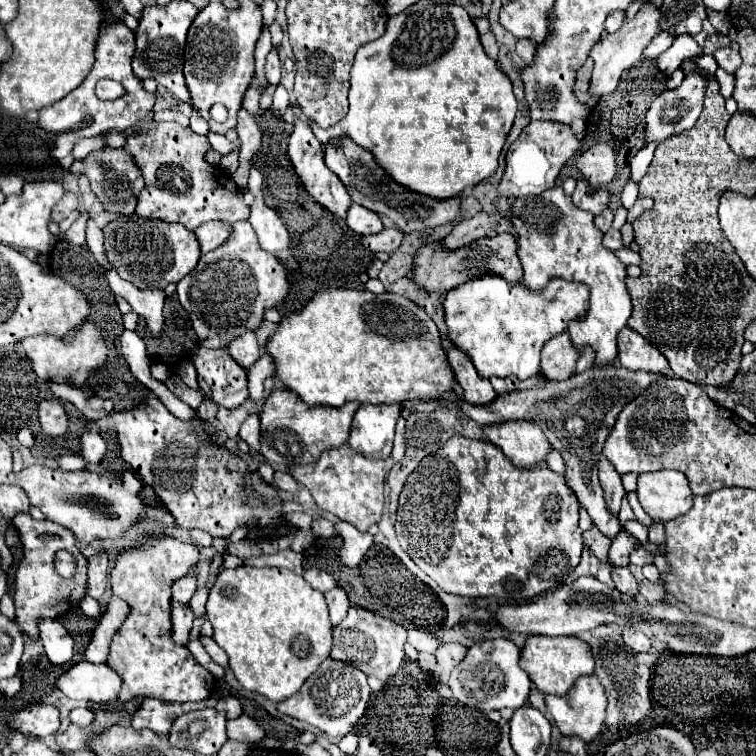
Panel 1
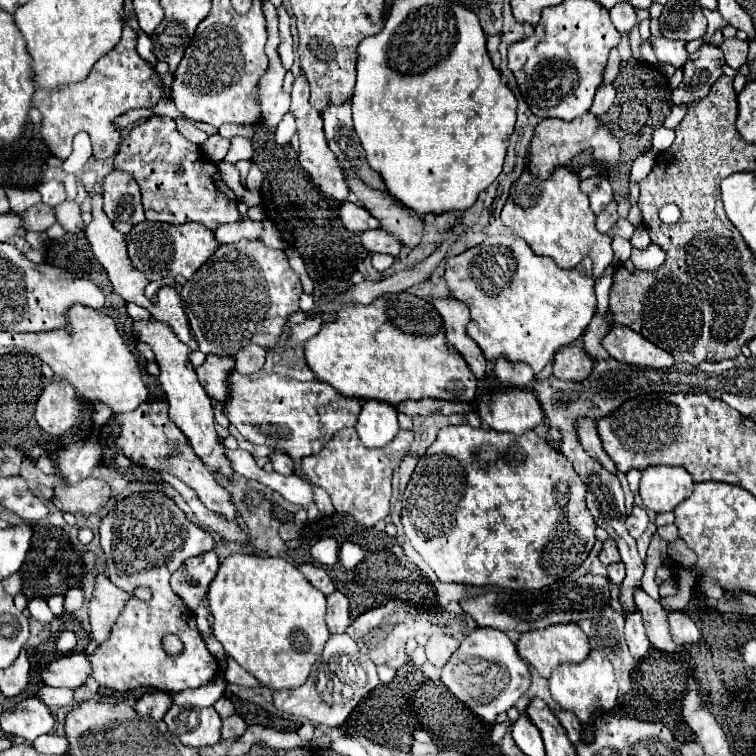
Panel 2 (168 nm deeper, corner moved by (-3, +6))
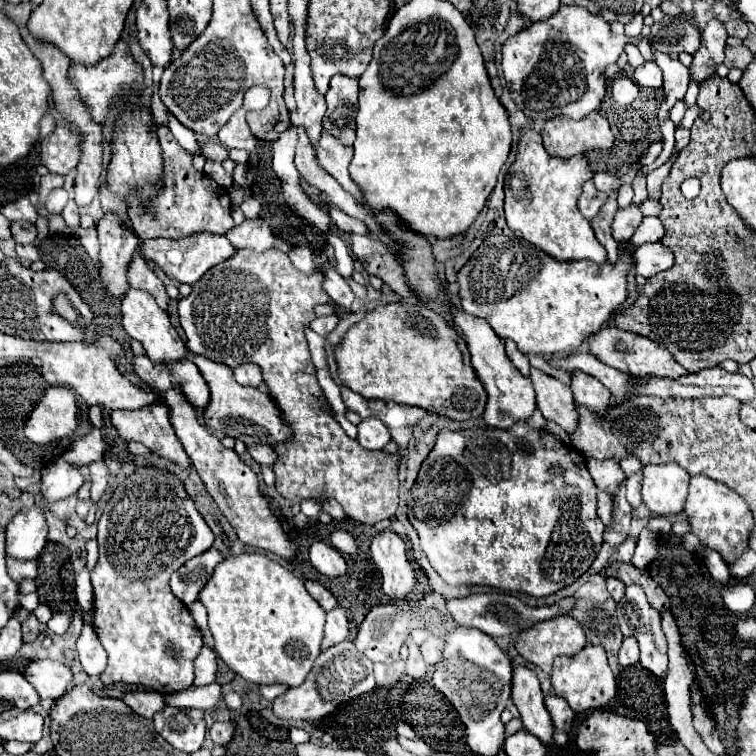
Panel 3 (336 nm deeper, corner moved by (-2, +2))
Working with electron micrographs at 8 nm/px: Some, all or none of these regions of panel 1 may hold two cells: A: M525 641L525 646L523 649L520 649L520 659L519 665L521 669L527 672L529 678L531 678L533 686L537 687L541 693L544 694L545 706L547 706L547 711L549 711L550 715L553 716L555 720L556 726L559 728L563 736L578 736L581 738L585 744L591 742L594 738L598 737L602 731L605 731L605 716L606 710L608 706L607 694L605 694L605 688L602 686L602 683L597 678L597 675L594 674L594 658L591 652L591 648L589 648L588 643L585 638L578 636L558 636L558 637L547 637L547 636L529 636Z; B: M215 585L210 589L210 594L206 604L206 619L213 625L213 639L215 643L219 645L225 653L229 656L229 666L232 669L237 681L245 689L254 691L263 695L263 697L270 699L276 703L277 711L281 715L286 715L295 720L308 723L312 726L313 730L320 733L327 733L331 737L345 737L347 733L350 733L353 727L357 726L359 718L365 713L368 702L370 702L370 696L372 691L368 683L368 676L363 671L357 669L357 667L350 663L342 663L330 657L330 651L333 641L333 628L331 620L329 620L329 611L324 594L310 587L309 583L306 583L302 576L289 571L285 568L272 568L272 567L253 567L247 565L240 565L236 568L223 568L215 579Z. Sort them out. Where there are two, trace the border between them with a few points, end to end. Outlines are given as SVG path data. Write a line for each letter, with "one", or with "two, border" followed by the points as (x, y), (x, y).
A: two, border (593, 674), (582, 674), (562, 695), (544, 694)
B: two, border (329, 657), (293, 694), (276, 704)

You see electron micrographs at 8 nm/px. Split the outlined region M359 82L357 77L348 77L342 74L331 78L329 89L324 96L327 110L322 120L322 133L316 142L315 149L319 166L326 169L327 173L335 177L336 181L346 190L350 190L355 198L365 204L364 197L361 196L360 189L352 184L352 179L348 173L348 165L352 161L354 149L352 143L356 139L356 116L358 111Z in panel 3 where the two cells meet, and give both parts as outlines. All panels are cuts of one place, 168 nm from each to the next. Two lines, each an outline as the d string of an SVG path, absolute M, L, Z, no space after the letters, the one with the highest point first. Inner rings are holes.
M338 74L331 78L324 96L327 110L322 120L323 130L332 133L348 146L352 146L356 139L358 95L358 78Z
M322 130L315 149L319 166L326 169L327 173L335 177L343 188L350 190L355 198L365 204L360 189L356 188L355 184L352 184L352 179L348 173L348 165L352 161L352 154L354 154L353 147L344 145L338 137L335 137L327 130Z

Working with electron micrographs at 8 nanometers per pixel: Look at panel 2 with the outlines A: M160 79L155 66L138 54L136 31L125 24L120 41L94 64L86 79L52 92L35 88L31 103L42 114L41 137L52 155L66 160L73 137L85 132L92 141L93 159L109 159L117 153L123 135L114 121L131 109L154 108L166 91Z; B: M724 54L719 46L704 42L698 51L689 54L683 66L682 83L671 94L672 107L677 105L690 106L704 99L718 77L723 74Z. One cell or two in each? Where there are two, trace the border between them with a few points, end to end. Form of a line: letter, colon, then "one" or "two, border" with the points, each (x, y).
A: one
B: one

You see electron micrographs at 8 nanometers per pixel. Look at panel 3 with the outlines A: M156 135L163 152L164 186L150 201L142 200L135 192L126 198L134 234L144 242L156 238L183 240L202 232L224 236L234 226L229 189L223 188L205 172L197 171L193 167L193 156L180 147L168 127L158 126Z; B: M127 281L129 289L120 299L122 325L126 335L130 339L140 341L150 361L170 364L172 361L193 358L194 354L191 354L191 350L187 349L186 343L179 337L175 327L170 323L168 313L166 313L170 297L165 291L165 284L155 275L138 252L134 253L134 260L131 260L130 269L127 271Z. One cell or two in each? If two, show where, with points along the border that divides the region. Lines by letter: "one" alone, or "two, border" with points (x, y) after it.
A: one
B: two, border (129, 288), (138, 287), (146, 290), (156, 304), (165, 310)

